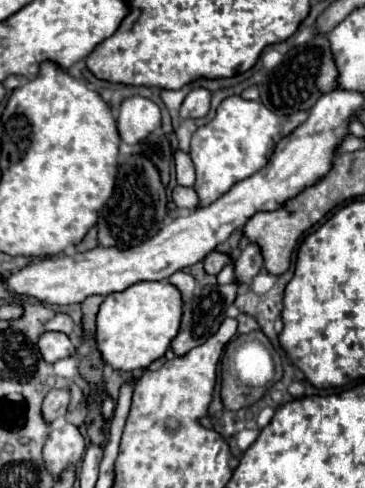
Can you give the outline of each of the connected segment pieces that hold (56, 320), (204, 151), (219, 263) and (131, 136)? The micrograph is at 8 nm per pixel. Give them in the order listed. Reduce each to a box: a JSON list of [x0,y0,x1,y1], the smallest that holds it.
[[46,315,73,335],[191,97,307,207],[203,251,227,275],[117,97,161,145]]

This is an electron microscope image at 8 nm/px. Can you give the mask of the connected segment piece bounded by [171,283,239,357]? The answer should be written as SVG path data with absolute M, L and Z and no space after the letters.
M237 283L207 285L189 303L183 305L183 319L179 335L171 341L177 357L185 357L191 349L203 345L225 319L227 309L237 297Z

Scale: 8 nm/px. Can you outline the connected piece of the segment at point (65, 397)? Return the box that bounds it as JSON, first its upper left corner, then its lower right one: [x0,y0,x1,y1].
[41,389,69,423]

